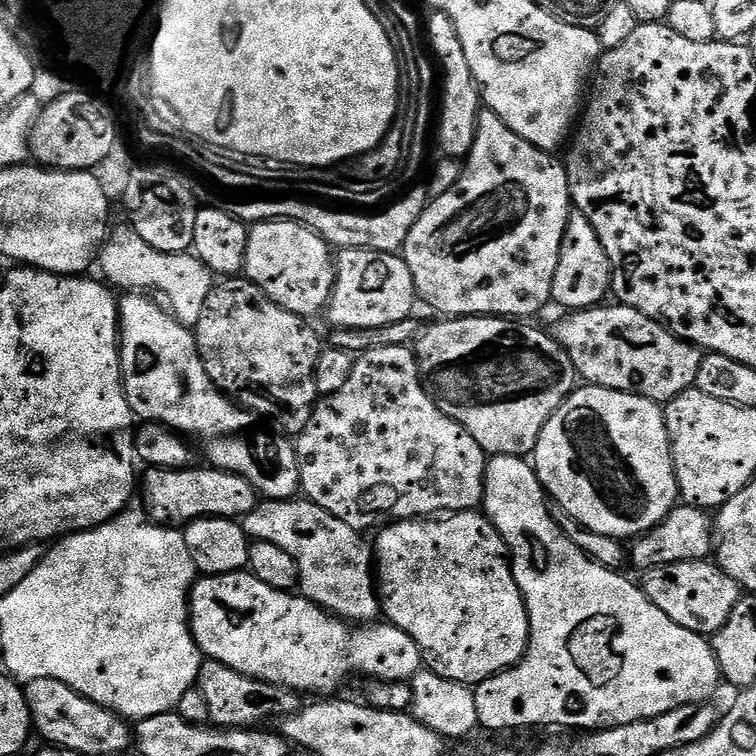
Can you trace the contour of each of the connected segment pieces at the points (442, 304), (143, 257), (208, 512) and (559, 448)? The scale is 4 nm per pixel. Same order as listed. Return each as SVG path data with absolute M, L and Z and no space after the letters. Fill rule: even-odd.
M484 110L481 111L476 123L474 146L463 161L460 177L446 194L435 197L429 203L421 217L414 223L408 237L402 245L402 255L406 266L410 266L410 274L414 278L416 295L421 301L424 300L439 315L444 318L459 318L461 316L503 316L505 318L532 318L535 312L543 310L552 300L552 287L554 286L554 270L558 270L558 258L562 250L562 238L566 234L568 218L573 211L572 195L568 193L568 170L563 163L555 160L555 155L542 151L538 146L526 142L498 114Z
M123 226L111 233L110 239L105 243L104 247L100 249L98 257L99 275L113 289L119 290L121 293L127 294L129 292L138 292L141 294L157 294L161 292L162 295L168 299L167 307L170 309L173 316L176 317L180 323L184 324L190 329L195 329L198 318L202 318L202 306L206 306L206 298L212 292L214 287L214 277L208 268L195 254L188 252L178 252L169 254L162 250L154 250L154 246L150 246L150 242L142 242L140 235L132 231L131 227Z
M203 467L195 470L148 468L145 476L144 473L142 476L144 511L158 524L187 526L193 520L201 520L207 516L236 520L256 508L258 493L254 486L250 486L250 482L246 482L246 478L233 472L221 472L219 468Z
M595 386L577 387L576 391L564 401L563 406L546 422L546 426L542 430L542 434L536 443L534 467L536 477L540 479L541 484L544 485L545 493L547 493L555 503L557 500L557 502L568 511L565 513L567 513L571 519L580 523L580 527L588 528L594 534L606 534L610 538L621 542L628 542L633 538L643 536L644 533L650 531L651 528L661 524L678 504L676 471L672 465L672 447L668 441L668 431L666 430L666 422L664 421L664 408L661 407L659 403L647 400L644 397L635 396L632 393L622 393L618 390Z

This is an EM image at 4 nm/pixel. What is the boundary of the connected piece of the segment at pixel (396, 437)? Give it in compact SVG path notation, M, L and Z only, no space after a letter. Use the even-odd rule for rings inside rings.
M408 346L359 353L350 382L338 394L317 399L310 422L306 422L294 443L300 492L361 534L367 533L367 528L379 530L404 520L470 512L479 509L484 498L486 454L462 425L434 406L420 379L415 351Z

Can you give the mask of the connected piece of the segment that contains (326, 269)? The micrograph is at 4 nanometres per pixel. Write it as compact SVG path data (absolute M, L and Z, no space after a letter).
M264 220L249 227L243 275L257 284L278 306L299 316L312 318L315 312L323 313L332 299L332 287L336 284L334 252L313 228L293 220Z

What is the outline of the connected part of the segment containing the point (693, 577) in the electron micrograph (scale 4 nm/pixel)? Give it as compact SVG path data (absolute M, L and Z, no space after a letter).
M711 559L674 562L670 566L652 568L643 573L642 587L646 598L650 598L670 622L678 622L678 626L705 638L724 629L730 614L734 614L734 606L738 606L742 599L740 584Z

